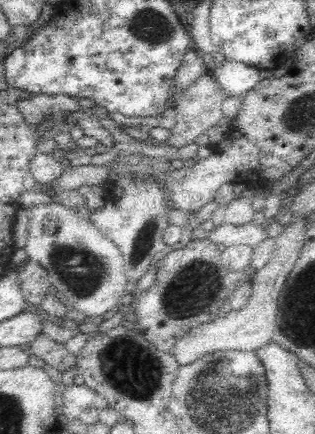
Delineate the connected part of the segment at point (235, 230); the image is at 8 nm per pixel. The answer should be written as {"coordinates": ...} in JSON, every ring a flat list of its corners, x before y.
{"coordinates":[[224,222,223,225,214,227,211,231,194,229,189,233,191,240,208,239,214,244,223,244,224,247,232,245,255,245,268,238,268,233,261,225,254,225,251,222,243,225,232,225]]}

